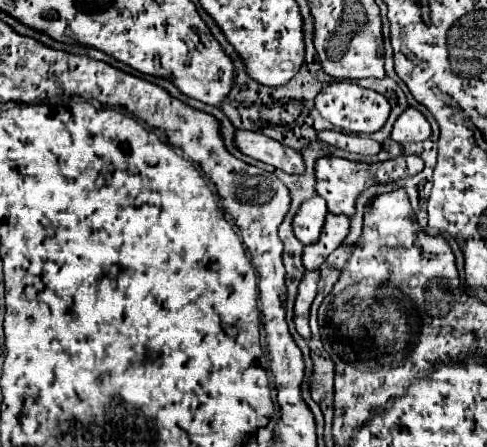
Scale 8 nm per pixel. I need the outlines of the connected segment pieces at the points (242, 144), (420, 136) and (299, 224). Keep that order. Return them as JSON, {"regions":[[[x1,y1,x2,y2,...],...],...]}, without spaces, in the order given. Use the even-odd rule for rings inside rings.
{"regions":[[[235,131,235,147,261,163,273,165,285,173,303,173,303,157,299,151,289,149,275,139,269,139,267,135,255,133,255,131]],[[407,107,407,111,399,115,391,131,391,139,397,143,417,143,425,141,429,135,431,135,429,121,423,117,423,113,419,113,413,107]],[[315,195,313,199,307,199,301,203,299,211,293,217,293,233,303,245,311,245,317,241,323,229,323,221,327,215,325,199]]]}

